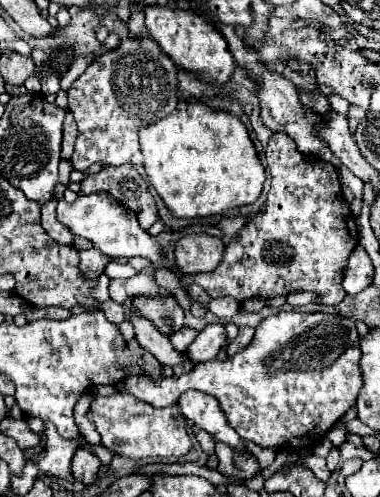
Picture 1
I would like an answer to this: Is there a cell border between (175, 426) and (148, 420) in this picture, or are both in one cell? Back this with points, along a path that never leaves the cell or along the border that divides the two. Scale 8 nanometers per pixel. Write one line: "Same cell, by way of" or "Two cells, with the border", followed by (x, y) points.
Same cell, by way of (162, 424)

